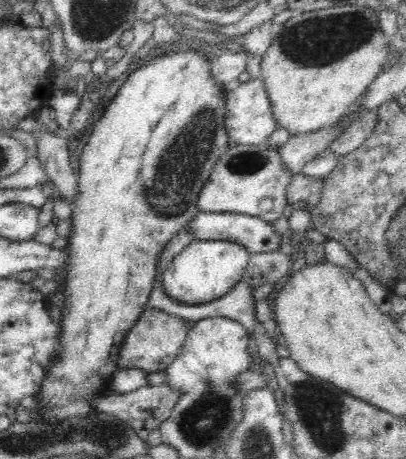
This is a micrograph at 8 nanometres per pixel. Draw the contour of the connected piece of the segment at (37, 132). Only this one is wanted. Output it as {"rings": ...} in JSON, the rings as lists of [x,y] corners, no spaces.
{"rings":[[[30,115],[18,122],[17,128],[36,139],[38,158],[47,178],[58,189],[59,198],[74,200],[78,190],[78,176],[69,164],[69,145],[66,136],[49,131],[37,115]]]}

